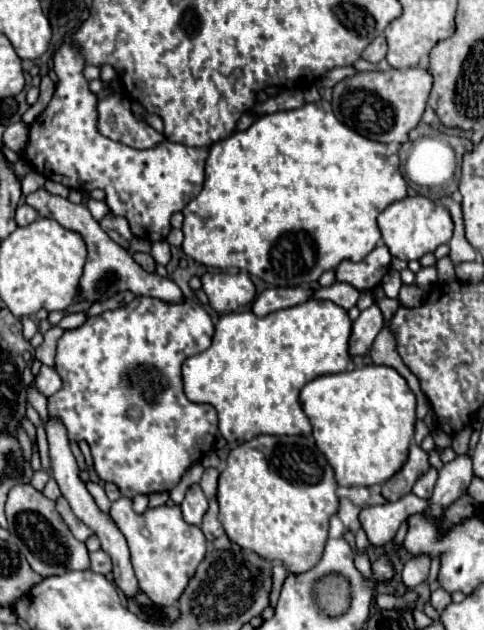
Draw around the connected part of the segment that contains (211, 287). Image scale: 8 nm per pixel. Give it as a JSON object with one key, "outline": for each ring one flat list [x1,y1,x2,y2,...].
{"outline":[[204,273,200,277,202,289,208,295,210,307,218,313,232,313,256,297,256,285,252,283,248,273]]}

